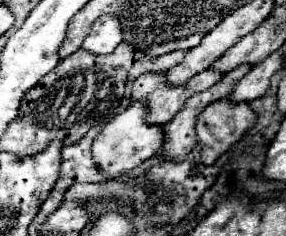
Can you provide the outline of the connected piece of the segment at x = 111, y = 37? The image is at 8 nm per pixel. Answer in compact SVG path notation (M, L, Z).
M101 16L95 20L89 36L85 38L83 46L89 52L95 54L109 54L113 52L119 44L123 42L123 32L121 32L121 20L119 16Z

